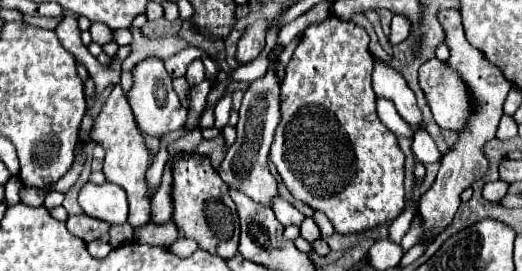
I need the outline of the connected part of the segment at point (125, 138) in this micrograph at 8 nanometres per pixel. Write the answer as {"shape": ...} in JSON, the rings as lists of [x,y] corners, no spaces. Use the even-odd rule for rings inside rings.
{"shape":[[[117,85],[113,87],[109,99],[103,105],[103,111],[99,113],[93,131],[91,131],[91,139],[101,143],[105,149],[105,165],[103,165],[103,173],[107,177],[107,181],[117,183],[119,187],[125,189],[127,193],[127,201],[129,201],[129,217],[127,223],[137,229],[143,227],[151,221],[151,199],[149,199],[149,185],[145,181],[145,173],[151,165],[151,151],[145,145],[145,139],[141,135],[141,131],[137,129],[137,123],[133,119],[133,111],[123,95],[123,89]]]}

